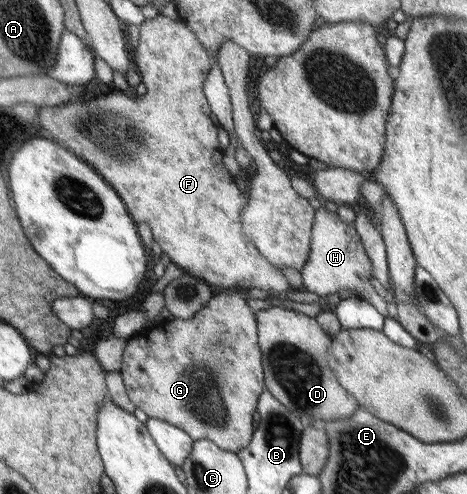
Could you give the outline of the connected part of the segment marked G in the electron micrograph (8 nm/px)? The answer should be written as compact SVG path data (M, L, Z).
M241 289L217 291L214 297L207 302L207 305L199 310L193 318L166 320L155 328L137 333L125 347L120 371L130 401L135 405L135 408L141 409L149 418L165 419L167 423L174 424L175 427L186 431L187 435L190 435L194 441L208 439L218 444L220 448L235 453L249 446L253 439L253 413L255 413L255 407L258 407L259 399L266 387L261 345L258 344L258 320L256 314L251 312L247 305L244 291Z

